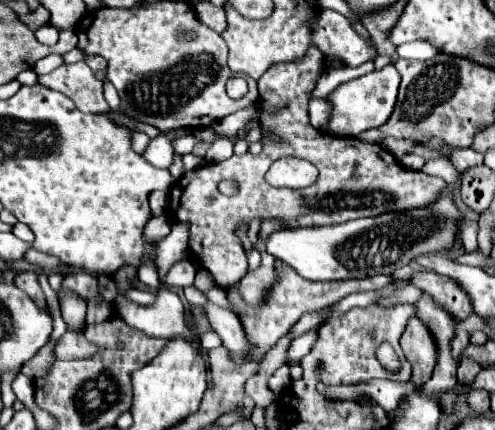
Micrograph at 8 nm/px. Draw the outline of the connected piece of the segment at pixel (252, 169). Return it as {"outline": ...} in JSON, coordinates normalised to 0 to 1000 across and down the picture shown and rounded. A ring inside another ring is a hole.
{"outline":[[[628,109],[612,137],[547,151],[519,193],[523,240],[568,253],[560,267],[535,267],[527,277],[531,295],[552,295],[552,305],[531,309],[535,328],[543,328],[535,333],[531,351],[523,360],[495,356],[487,365],[471,360],[446,379],[418,379],[414,388],[378,398],[345,435],[341,500],[358,519],[386,519],[382,584],[390,588],[394,607],[402,607],[426,635],[434,663],[446,672],[459,672],[499,640],[499,598],[487,560],[475,547],[475,528],[483,519],[503,519],[511,505],[523,505],[527,514],[564,505],[580,514],[580,528],[681,523],[725,505],[867,481],[903,435],[903,426],[891,416],[810,388],[770,337],[733,333],[713,319],[665,319],[665,309],[628,295],[620,240],[624,216],[632,212],[648,170],[653,123],[640,109]],[[568,365],[604,365],[632,379],[644,393],[640,426],[620,440],[539,435],[535,402],[543,398],[547,379]],[[451,416],[475,416],[483,426],[483,449],[475,458],[455,458],[442,449],[438,430]]]}

